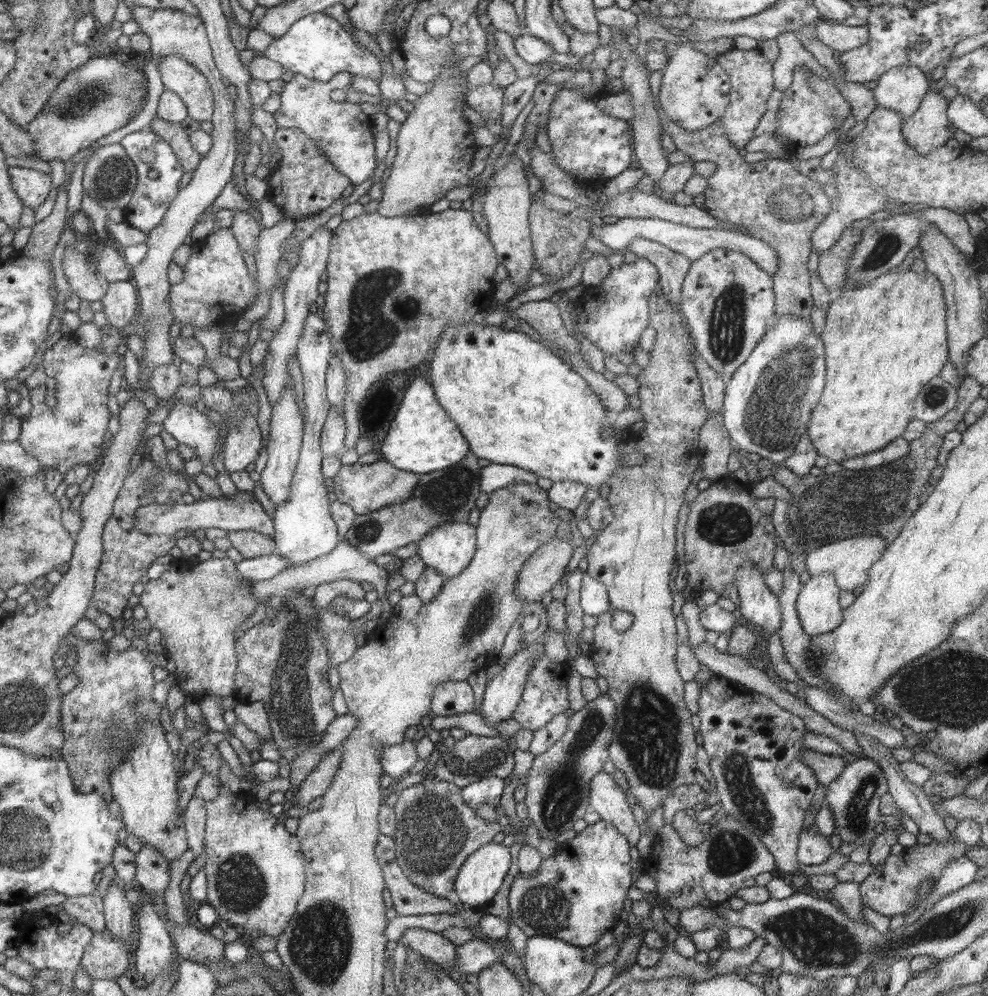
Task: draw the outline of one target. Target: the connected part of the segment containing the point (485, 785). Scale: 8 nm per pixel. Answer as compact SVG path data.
M494 776L464 786L461 788L461 794L465 798L466 805L474 810L483 804L496 808L500 805L505 786L504 779Z

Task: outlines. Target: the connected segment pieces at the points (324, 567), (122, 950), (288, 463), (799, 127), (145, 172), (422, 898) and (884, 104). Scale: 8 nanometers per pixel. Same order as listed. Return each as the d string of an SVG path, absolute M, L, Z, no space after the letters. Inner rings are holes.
M341 541L330 554L311 560L303 564L302 567L292 566L280 572L277 576L274 576L271 580L253 582L251 584L251 594L260 603L262 599L266 599L269 596L284 596L296 590L313 590L318 585L338 581L338 578L346 578L351 581L368 582L377 591L378 598L382 599L386 596L384 592L386 586L388 586L390 575L384 568L380 568L380 566L373 563L366 555L363 555L358 549L354 548L352 544Z
M107 930L94 932L93 942L84 952L82 968L91 978L116 979L130 974L132 954L121 940L114 938Z
M289 381L289 386L285 388L281 400L273 405L270 433L266 446L268 459L265 468L257 474L261 476L259 480L262 483L264 492L266 492L268 498L275 506L279 506L279 504L289 499L290 485L297 467L297 462L299 461L302 446L303 427L304 420L302 415L300 415L298 405L296 405L294 385Z
M807 66L794 69L792 85L784 91L784 98L778 109L778 134L786 136L790 143L798 147L810 146L820 142L826 134L842 125L851 112L849 102L840 95L838 88L826 82L820 74L812 72Z
M148 128L126 134L120 143L126 154L136 163L137 170L137 188L128 206L123 208L123 218L130 226L148 233L160 224L171 202L176 198L179 191L178 182L184 174L183 168L169 144ZM142 150L154 150L154 163L143 163L140 160L138 154Z
M382 835L381 840L378 840L377 858L385 871L385 879L398 916L442 913L454 915L466 908L460 902L452 904L446 898L434 896L410 881L397 861L392 838Z
M898 66L885 72L874 88L877 106L897 112L905 121L921 108L931 80L917 66Z

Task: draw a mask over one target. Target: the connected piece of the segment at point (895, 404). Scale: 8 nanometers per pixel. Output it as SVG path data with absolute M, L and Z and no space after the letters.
M928 270L924 272L916 271L888 271L885 275L877 276L876 279L863 284L861 287L839 291L833 296L833 300L828 307L826 314L826 326L823 328L822 341L826 344L826 369L828 370L828 378L826 380L825 394L822 395L822 400L813 410L810 418L806 434L810 436L810 440L814 443L819 455L827 456L831 463L840 462L847 458L860 456L864 453L874 452L884 448L894 440L902 437L908 423L912 420L912 410L914 410L914 400L922 391L929 380L940 375L942 368L948 363L948 341L946 328L946 304L945 294L942 290L942 283L937 279L937 276Z

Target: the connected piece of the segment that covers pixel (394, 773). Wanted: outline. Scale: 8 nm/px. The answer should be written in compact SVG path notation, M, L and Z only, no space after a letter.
M406 739L400 744L383 746L379 759L386 775L390 775L394 780L402 779L418 762L416 744L412 739Z

